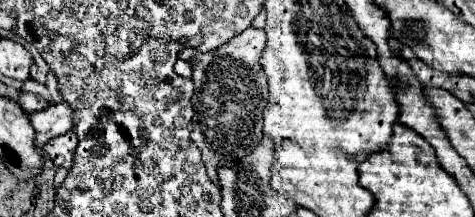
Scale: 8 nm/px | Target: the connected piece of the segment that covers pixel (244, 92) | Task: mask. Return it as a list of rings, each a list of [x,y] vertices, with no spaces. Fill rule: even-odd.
[[[249,27],[209,53],[201,53],[191,47],[179,53],[179,57],[193,67],[195,93],[191,97],[191,103],[195,109],[195,117],[191,141],[201,149],[207,173],[219,187],[221,183],[217,177],[217,169],[225,165],[239,165],[243,157],[255,151],[263,137],[263,107],[269,103],[269,83],[265,73],[261,73],[259,63],[263,51],[265,31]]]

